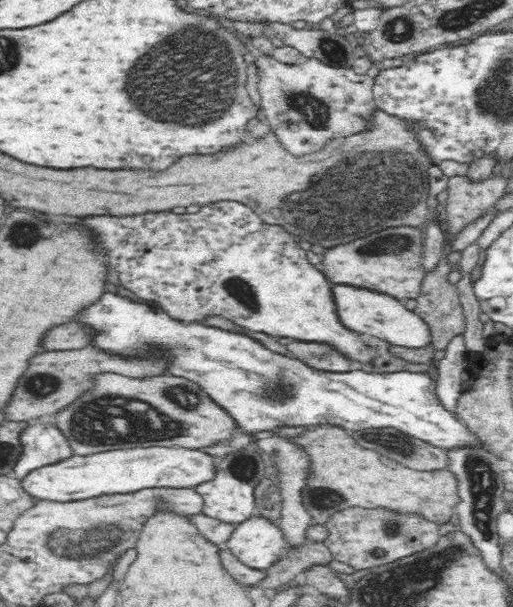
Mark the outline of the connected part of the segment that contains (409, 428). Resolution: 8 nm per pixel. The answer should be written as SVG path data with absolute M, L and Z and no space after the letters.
M108 291L97 303L89 306L85 323L95 326L97 335L93 343L113 353L133 353L143 345L161 345L169 357L169 374L187 378L201 387L221 407L237 420L240 431L252 435L258 431L269 431L281 426L334 425L345 431L361 431L367 427L393 428L405 435L420 439L441 450L483 450L487 444L441 403L436 392L436 379L432 371L395 373L365 373L365 371L321 371L305 367L298 359L271 353L259 341L245 333L231 332L203 323L183 322L171 319L160 307L149 302L127 299Z

